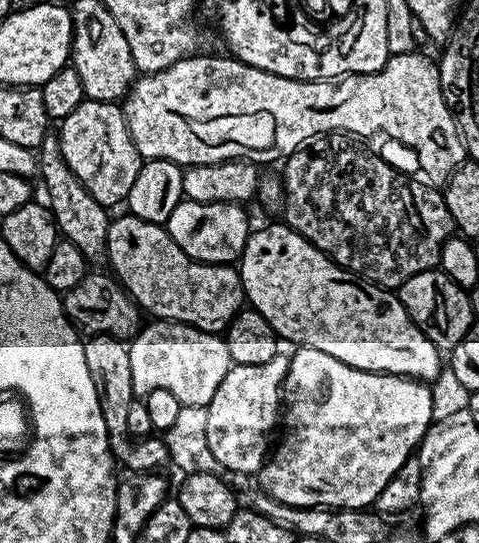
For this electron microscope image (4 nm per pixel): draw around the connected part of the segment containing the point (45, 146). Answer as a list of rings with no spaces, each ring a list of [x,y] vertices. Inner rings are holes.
[[[57,134],[46,135],[42,144],[36,148],[36,154],[37,174],[42,177],[42,183],[46,186],[46,195],[50,198],[48,200],[50,214],[54,216],[54,224],[58,226],[61,238],[72,241],[72,245],[76,245],[76,249],[84,253],[87,264],[105,264],[107,262],[106,238],[112,218],[111,212],[104,205],[100,205],[100,201],[96,201],[96,197],[92,197],[92,193],[88,193],[88,189],[80,185],[76,173],[68,169],[64,161],[64,153],[60,153]]]

